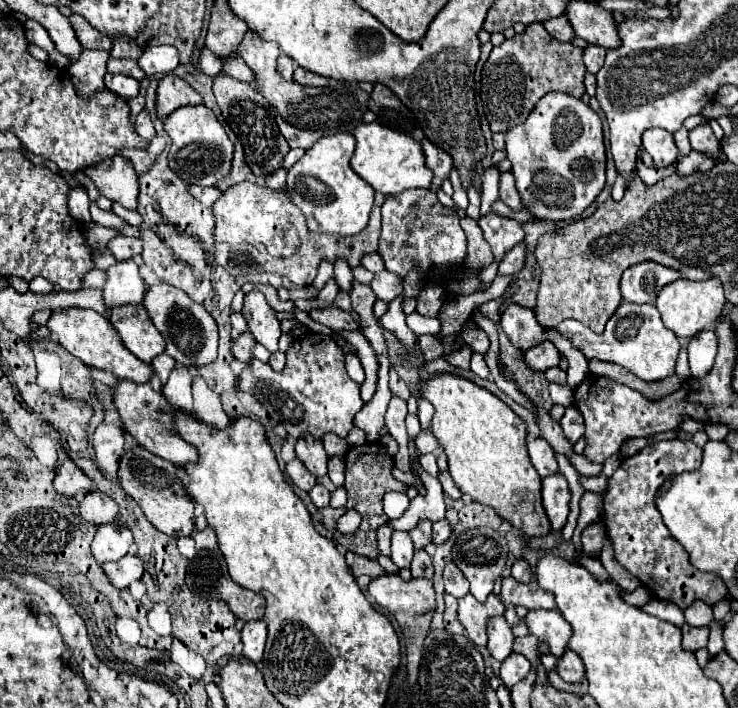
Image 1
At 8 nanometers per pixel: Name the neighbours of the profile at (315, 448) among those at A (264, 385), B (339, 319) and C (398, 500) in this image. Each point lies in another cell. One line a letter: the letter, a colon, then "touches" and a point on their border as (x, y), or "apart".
A: touches (310, 434)
B: apart
C: apart

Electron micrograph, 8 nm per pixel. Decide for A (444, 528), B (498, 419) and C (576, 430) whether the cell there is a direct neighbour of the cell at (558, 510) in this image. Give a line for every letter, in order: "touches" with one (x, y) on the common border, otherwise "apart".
A: apart
B: touches (543, 505)
C: apart

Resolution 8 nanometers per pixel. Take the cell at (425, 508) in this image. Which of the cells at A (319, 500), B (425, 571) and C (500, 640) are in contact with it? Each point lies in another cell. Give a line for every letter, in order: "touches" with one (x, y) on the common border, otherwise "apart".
A: apart
B: apart
C: apart

